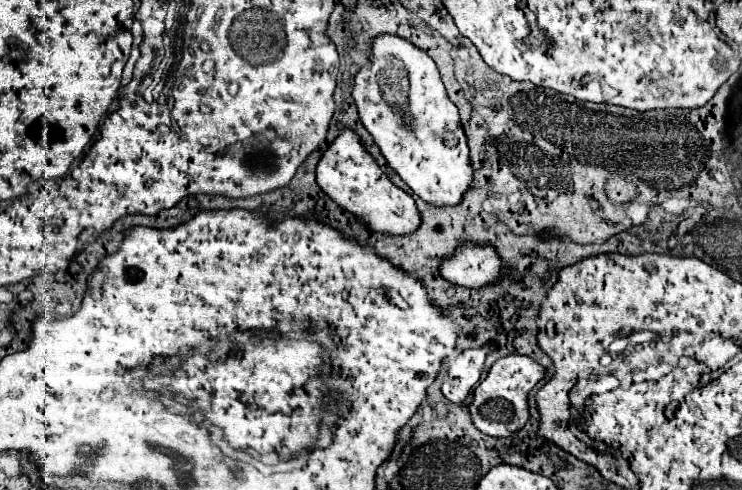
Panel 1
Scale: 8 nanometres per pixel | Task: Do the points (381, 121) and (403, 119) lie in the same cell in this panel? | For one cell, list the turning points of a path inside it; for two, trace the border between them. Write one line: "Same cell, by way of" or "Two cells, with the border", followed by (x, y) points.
Same cell, by way of (392, 120)

